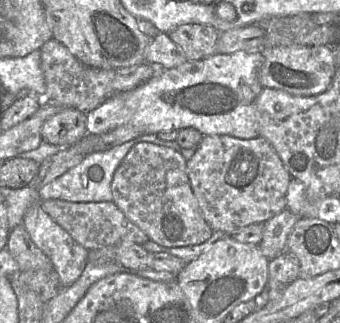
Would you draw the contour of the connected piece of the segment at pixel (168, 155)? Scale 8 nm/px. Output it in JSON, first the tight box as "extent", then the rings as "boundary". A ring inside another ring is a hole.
{"extent":[113,142,213,247],"boundary":[[[139,142],[113,175],[113,202],[148,238],[165,247],[185,247],[206,241],[213,230],[204,219],[180,152],[151,142]]]}

